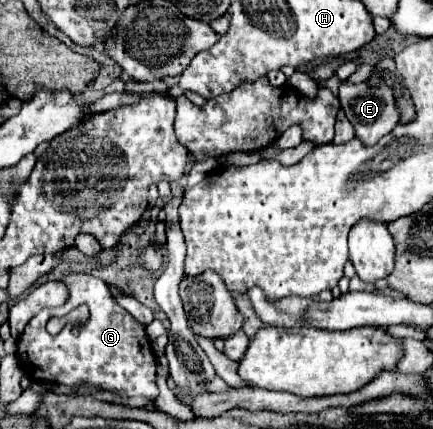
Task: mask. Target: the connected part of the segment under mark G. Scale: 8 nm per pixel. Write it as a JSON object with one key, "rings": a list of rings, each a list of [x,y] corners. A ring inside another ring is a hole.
{"rings":[[[69,274],[61,282],[69,290],[67,302],[59,308],[43,308],[37,312],[17,340],[17,356],[23,370],[31,378],[49,384],[87,384],[119,396],[143,396],[147,400],[155,400],[159,394],[155,384],[155,354],[149,348],[145,326],[113,300],[101,278],[89,274]],[[79,304],[89,306],[89,320],[79,326],[77,334],[73,334],[73,330],[63,330],[61,334],[51,336],[45,330],[51,316],[63,316],[69,308],[77,308]]]}

